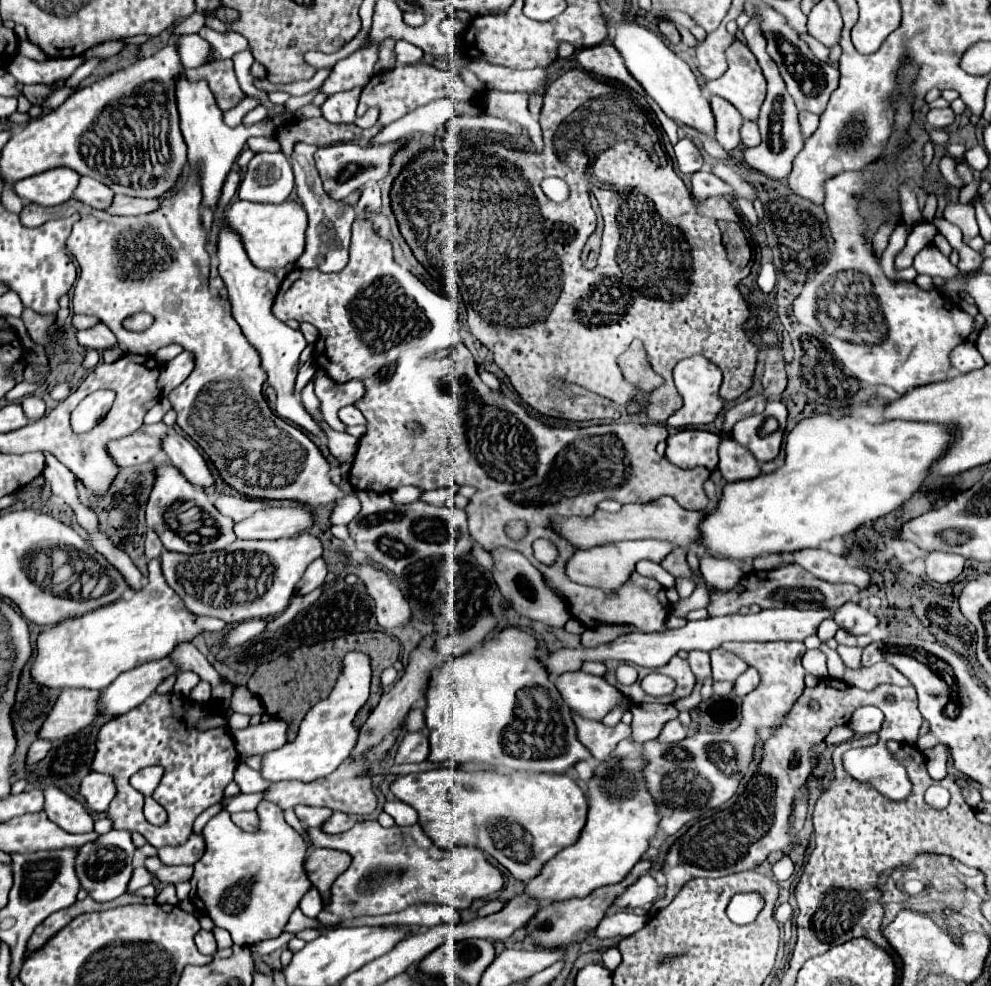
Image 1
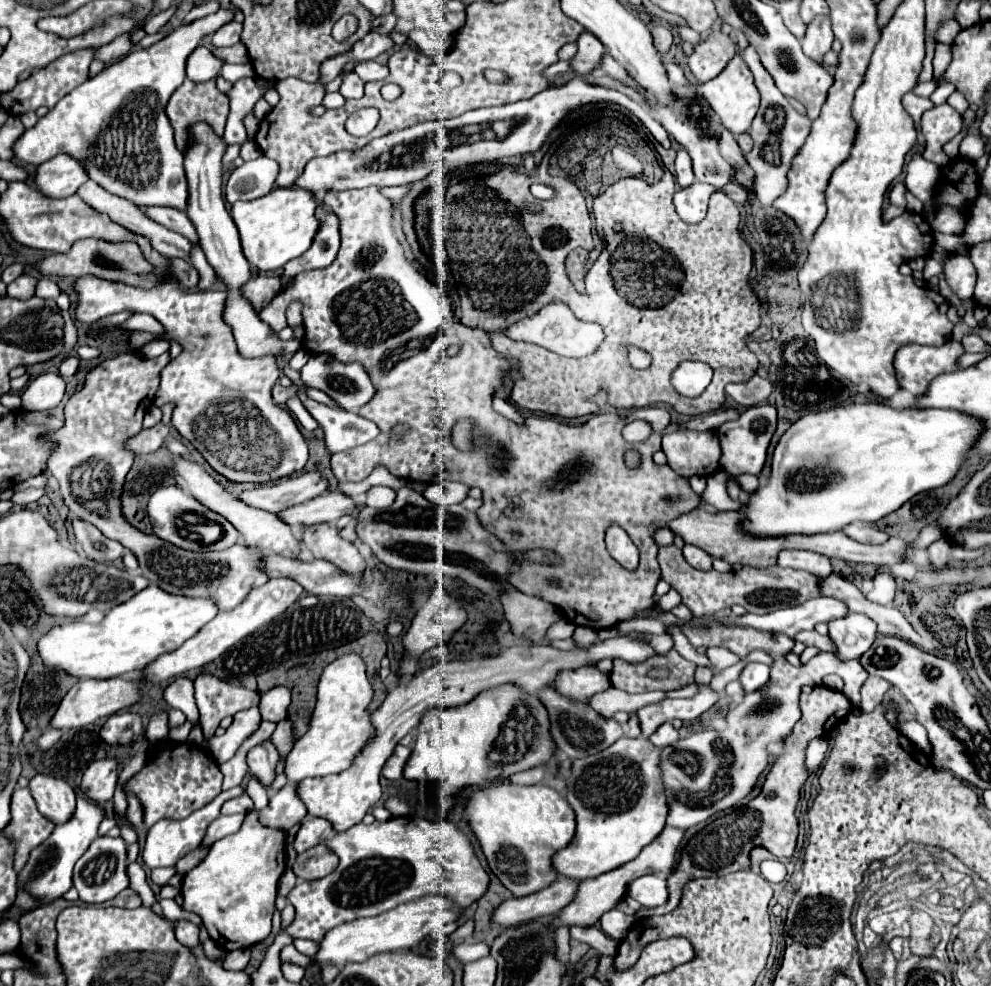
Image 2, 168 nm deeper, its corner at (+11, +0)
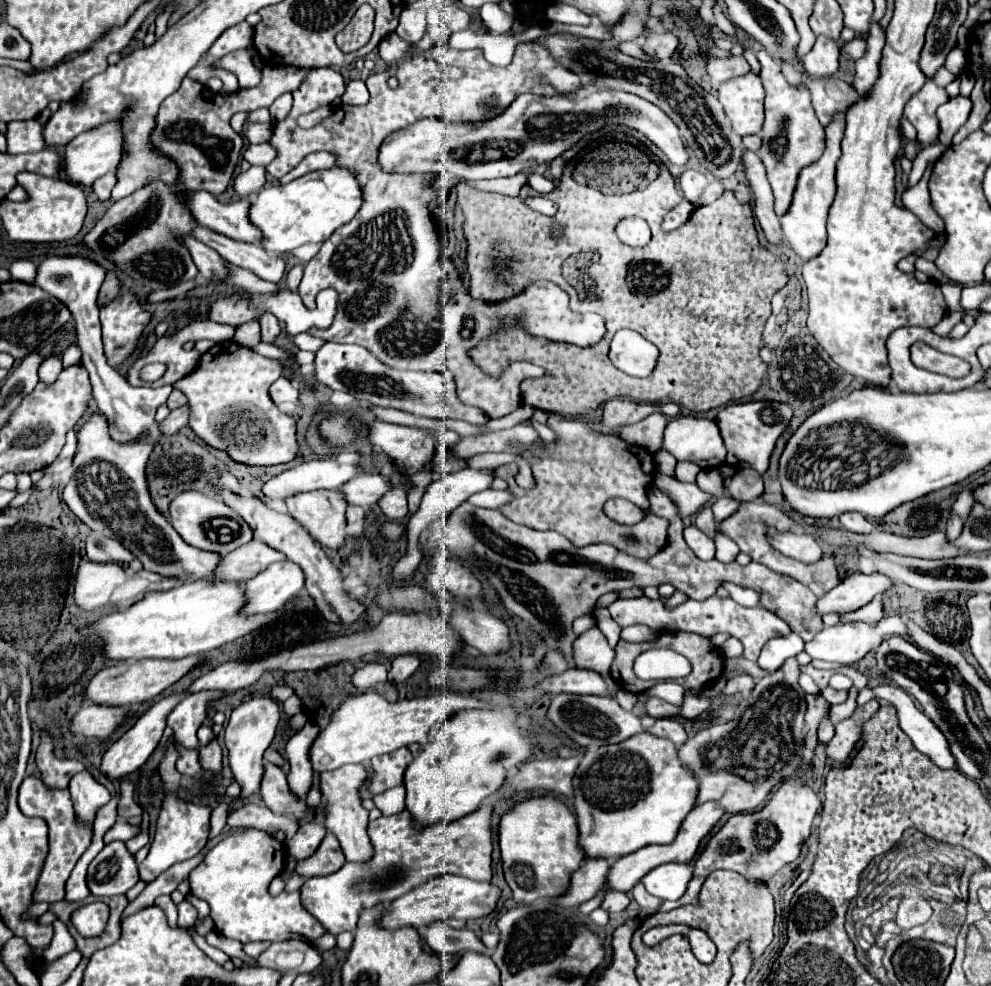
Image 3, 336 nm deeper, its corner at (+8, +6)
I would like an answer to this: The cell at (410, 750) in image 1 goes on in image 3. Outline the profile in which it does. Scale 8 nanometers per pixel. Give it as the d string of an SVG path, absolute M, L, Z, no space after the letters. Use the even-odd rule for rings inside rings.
M397 749L397 753L389 753L385 757L375 757L371 761L373 775L367 781L369 793L383 793L391 787L397 787L403 783L403 773L407 765L411 763L411 751L409 749Z

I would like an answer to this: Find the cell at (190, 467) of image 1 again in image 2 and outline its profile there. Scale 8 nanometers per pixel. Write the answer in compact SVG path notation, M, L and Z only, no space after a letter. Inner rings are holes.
M174 457L172 469L174 469L176 485L182 487L182 491L194 495L202 505L206 505L212 511L216 511L222 517L226 517L242 533L246 545L262 547L262 551L266 551L266 553L282 553L282 551L288 549L288 551L292 551L294 557L300 555L300 541L292 535L292 529L286 527L286 523L282 523L276 515L272 515L268 511L258 511L254 507L246 507L234 495L226 493L226 489L200 463L196 463L192 459L184 459L184 457Z

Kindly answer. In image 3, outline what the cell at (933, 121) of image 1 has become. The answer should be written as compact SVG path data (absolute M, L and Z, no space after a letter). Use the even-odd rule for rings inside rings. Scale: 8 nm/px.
M957 95L957 97L949 99L945 105L941 105L937 109L937 117L939 117L939 123L941 123L939 143L943 143L945 147L949 147L952 144L952 137L955 135L955 131L969 119L971 107L973 107L973 103L971 103L969 97Z

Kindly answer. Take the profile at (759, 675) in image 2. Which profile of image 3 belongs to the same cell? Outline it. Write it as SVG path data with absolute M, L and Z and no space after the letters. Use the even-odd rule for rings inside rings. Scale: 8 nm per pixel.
M789 633L789 635L785 635L785 637L775 637L775 639L771 639L771 641L763 647L757 663L759 663L759 667L763 667L765 671L773 673L773 671L777 671L789 657L799 655L799 653L803 651L803 645L805 645L805 643L803 643L801 637L797 637L795 633Z

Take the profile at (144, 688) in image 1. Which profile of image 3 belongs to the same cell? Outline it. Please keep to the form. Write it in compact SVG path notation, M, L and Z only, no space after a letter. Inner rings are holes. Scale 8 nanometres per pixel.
M289 559L273 563L247 581L245 613L269 613L279 609L291 597L299 595L303 585L305 575L299 565Z

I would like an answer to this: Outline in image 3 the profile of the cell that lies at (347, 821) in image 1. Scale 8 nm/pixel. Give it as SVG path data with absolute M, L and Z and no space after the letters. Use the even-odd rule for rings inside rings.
M315 821L305 823L305 825L299 827L297 835L287 843L287 849L291 851L293 857L307 859L307 857L311 857L317 851L317 847L323 841L325 833L327 833L325 827L323 825L317 825Z

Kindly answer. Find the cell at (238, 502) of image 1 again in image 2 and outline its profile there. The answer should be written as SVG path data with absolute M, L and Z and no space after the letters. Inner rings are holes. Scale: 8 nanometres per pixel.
M320 473L292 475L290 479L280 479L278 483L258 485L250 491L242 491L238 499L250 507L278 513L286 507L306 503L326 491L326 479Z

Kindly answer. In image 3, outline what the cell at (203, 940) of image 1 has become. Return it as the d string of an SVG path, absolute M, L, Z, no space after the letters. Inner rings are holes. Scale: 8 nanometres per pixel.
M187 899L177 905L177 911L179 911L179 925L183 925L183 927L195 925L195 921L197 921L197 909Z

